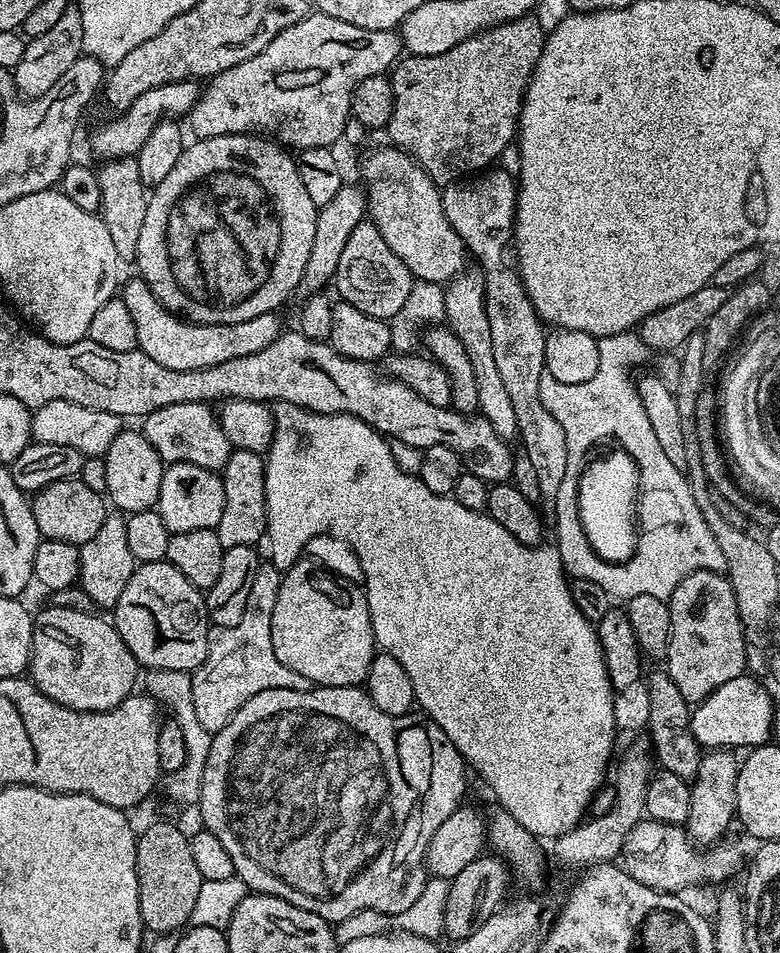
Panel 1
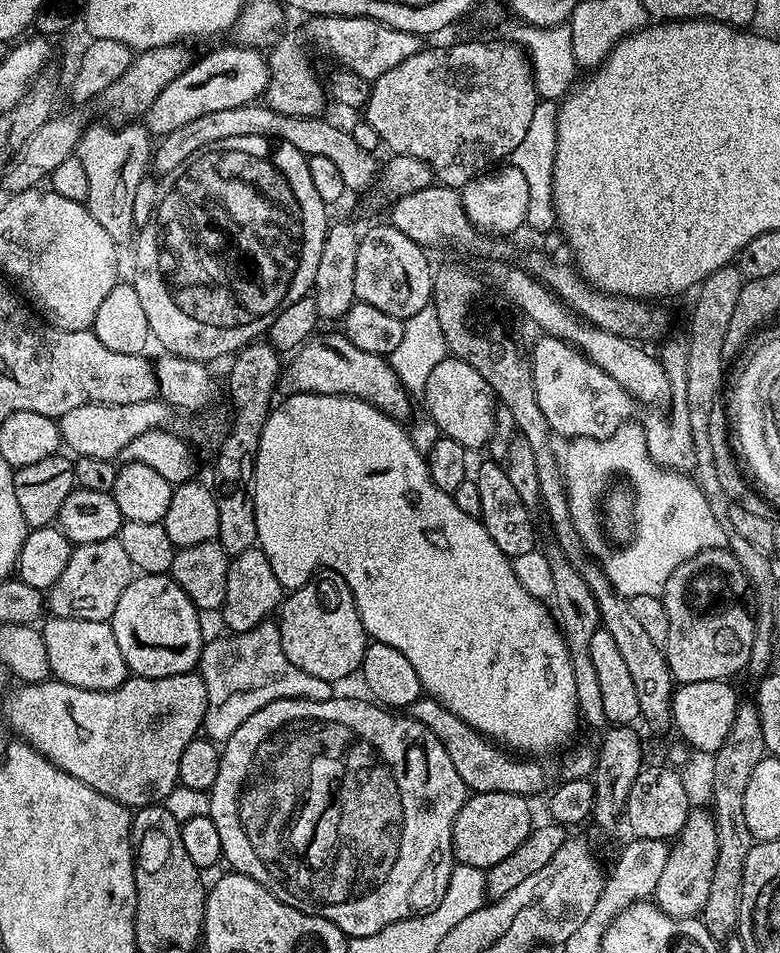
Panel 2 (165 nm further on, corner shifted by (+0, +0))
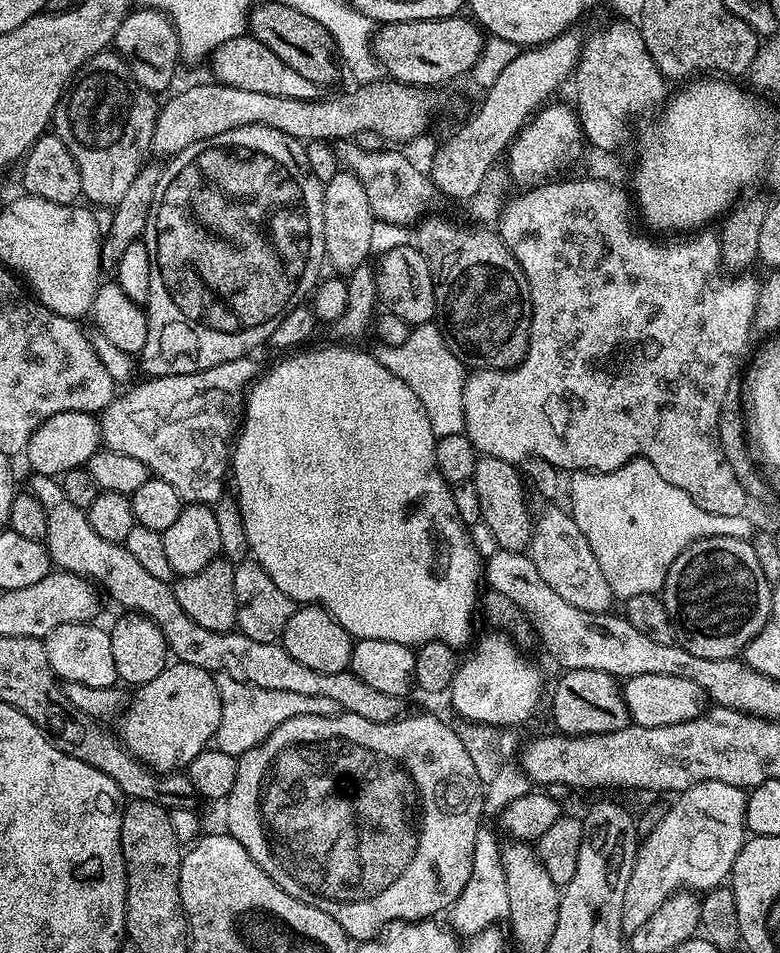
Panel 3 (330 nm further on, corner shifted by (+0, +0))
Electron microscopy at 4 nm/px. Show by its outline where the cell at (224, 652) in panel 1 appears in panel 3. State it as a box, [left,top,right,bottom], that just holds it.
[214,672,341,758]

